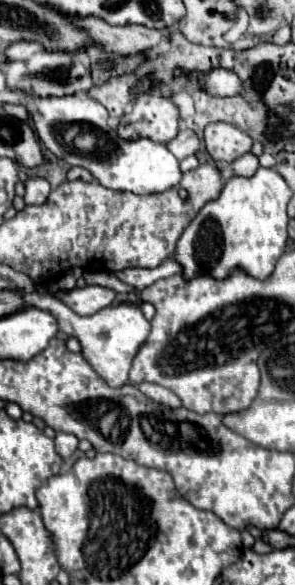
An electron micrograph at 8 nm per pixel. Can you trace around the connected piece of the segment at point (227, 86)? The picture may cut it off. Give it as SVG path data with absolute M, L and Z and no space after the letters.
M215 67L215 69L207 71L201 77L201 83L203 83L205 91L211 93L213 97L243 95L243 85L241 85L241 79L237 77L237 73L223 69L223 67Z

